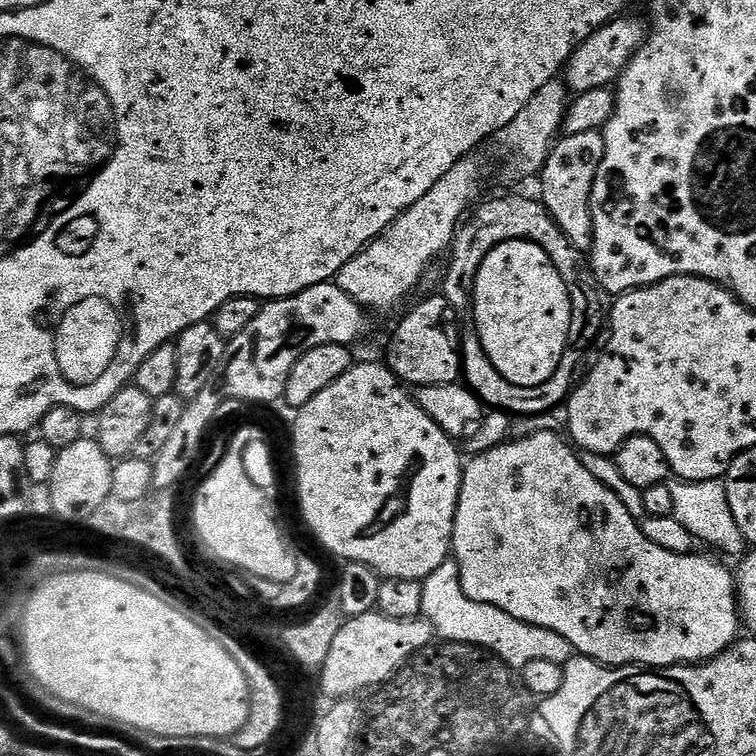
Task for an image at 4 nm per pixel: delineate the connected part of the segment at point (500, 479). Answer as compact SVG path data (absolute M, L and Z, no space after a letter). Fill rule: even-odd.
M552 430L535 432L513 439L497 448L486 450L481 456L471 457L464 464L460 501L456 507L456 521L452 531L451 555L460 571L465 594L476 602L498 606L498 610L506 610L506 614L522 622L554 630L554 634L562 634L562 638L566 638L566 642L570 642L572 649L581 657L605 666L647 666L653 669L672 668L675 664L699 664L713 660L719 652L724 652L731 644L736 643L742 632L742 617L736 599L733 569L728 569L723 564L725 561L715 555L696 556L692 552L674 554L670 550L662 550L662 546L654 546L654 542L650 542L650 538L642 534L637 517L632 516L617 496L609 488L602 486L602 482L598 482L594 474L590 474L590 470L586 470L577 449L563 435L555 436L554 433Z

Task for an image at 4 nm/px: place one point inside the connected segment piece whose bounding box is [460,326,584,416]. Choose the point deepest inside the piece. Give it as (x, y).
(478, 373)

